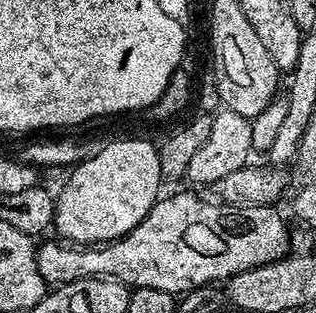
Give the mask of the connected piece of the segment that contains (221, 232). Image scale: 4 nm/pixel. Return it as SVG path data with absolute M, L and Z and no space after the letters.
M176 193L173 197L161 196L156 205L124 237L102 245L77 247L59 240L41 244L36 250L36 262L42 279L52 287L59 287L68 281L77 281L83 277L111 277L124 282L129 287L141 289L150 287L166 291L173 295L187 295L194 289L211 286L212 281L223 282L238 271L253 269L266 263L281 261L289 252L288 229L284 221L271 205L226 205L219 200L207 201L196 193Z

